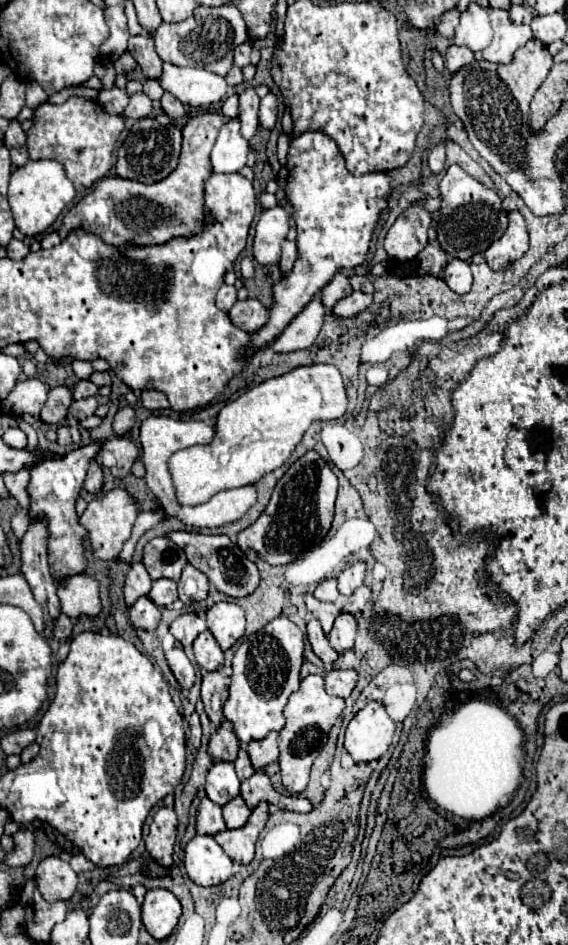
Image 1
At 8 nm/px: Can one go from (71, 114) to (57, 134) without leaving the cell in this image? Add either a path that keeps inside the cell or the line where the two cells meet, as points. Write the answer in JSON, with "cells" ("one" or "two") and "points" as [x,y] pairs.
{"cells":"one","points":[[66,125]]}

